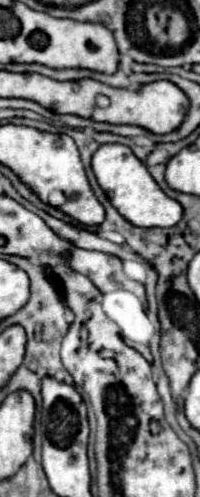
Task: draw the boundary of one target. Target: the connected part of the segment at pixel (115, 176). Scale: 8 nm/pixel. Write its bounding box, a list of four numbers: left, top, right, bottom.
[92,144,182,228]

